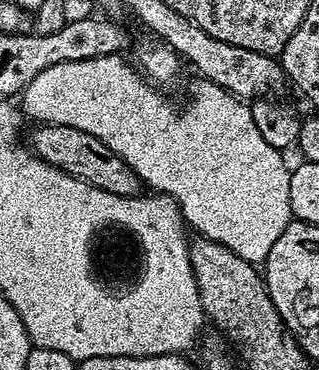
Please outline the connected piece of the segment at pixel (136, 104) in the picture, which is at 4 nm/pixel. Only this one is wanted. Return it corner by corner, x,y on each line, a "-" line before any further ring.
115,55
80,59
56,63
40,71
40,75
36,75
20,94
23,114
27,118
35,117
35,122
43,125
76,127
76,131
96,135
104,147
112,147
112,151
132,167
147,190
171,198
180,207
181,220
189,228
191,225
197,236
228,247
228,251
240,255
245,261
265,262
268,251
272,251
276,239
284,235
284,227
288,227
292,220
288,195
291,166
282,158
285,157
283,150
270,146
261,137
256,119
252,119
250,105
243,98
224,91
224,87
216,87
211,81
195,80
190,102
183,109
177,109
162,94
165,92
161,88
151,84
124,58

